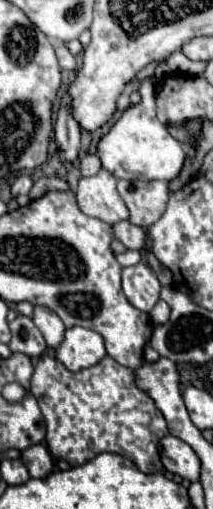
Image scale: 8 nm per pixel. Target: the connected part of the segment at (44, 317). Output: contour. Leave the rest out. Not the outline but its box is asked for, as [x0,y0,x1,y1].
[33,306,65,350]

